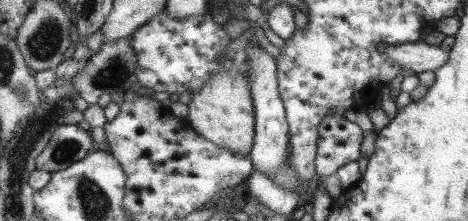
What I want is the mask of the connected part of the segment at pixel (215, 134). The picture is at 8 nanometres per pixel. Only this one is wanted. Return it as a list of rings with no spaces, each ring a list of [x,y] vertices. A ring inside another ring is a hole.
[[[226,68],[208,78],[206,84],[190,95],[187,107],[186,121],[200,137],[206,138],[220,149],[230,149],[238,155],[248,155],[251,152],[255,138],[254,99],[247,79],[236,68]]]

